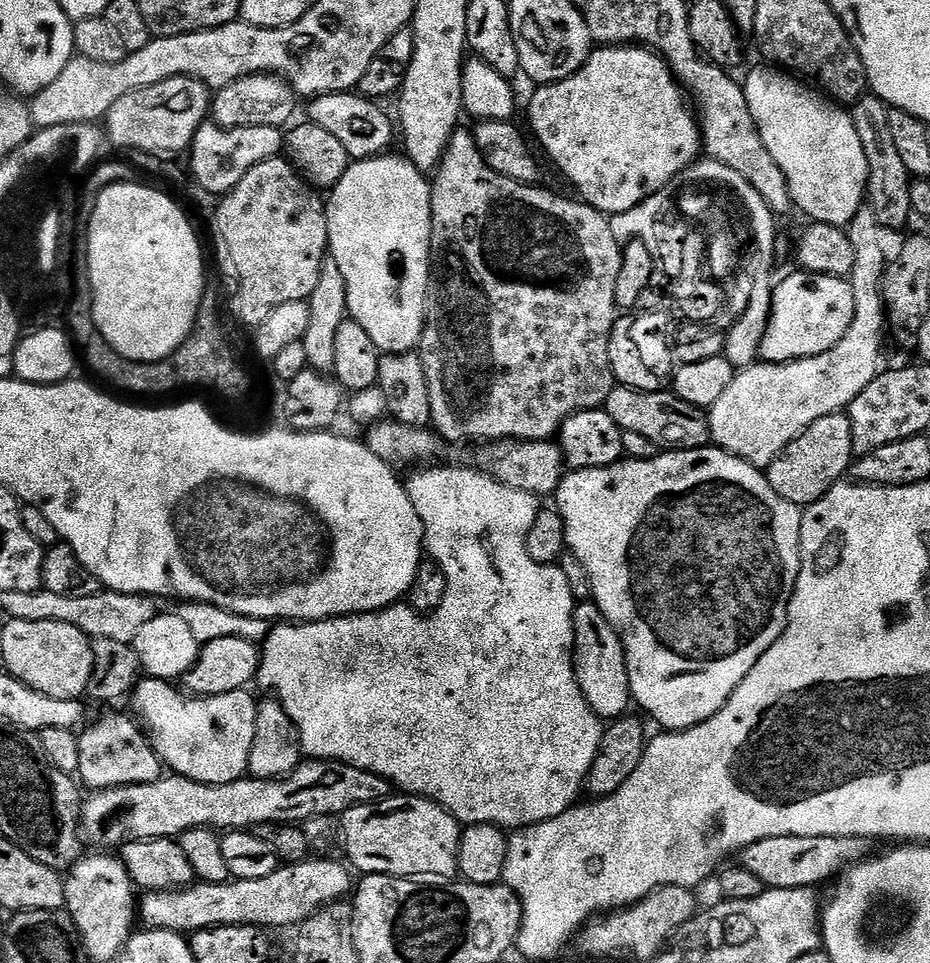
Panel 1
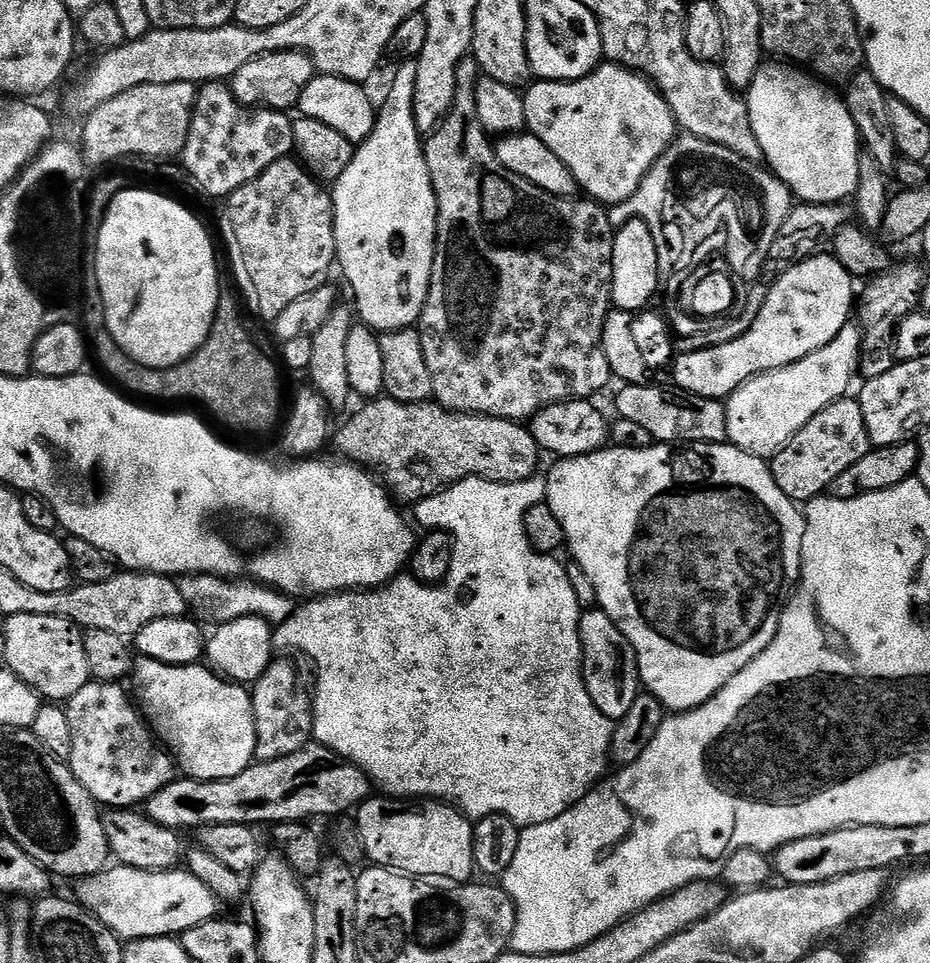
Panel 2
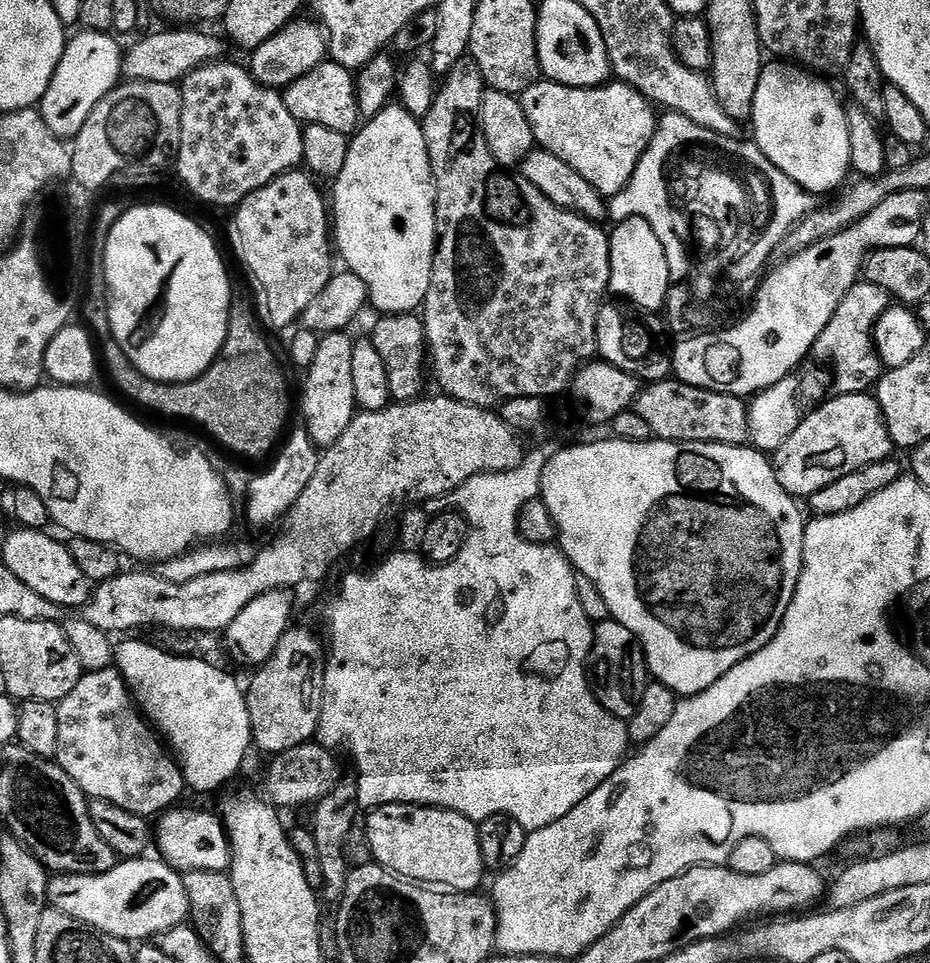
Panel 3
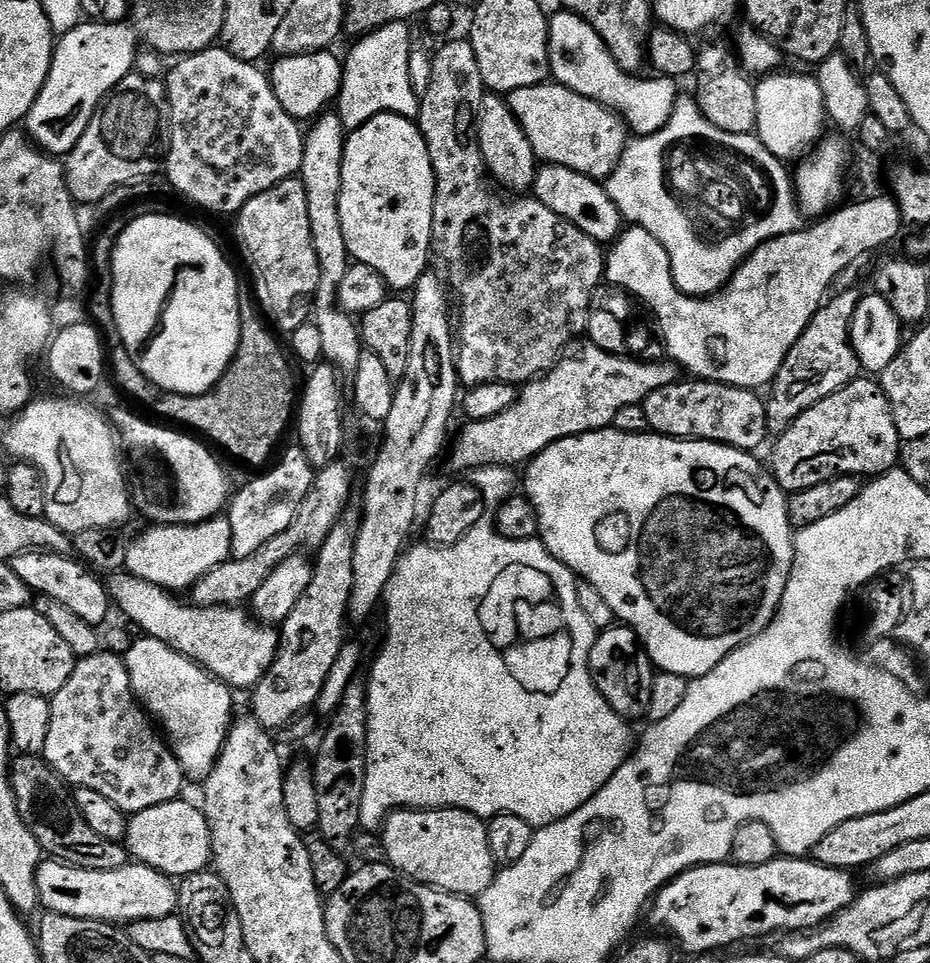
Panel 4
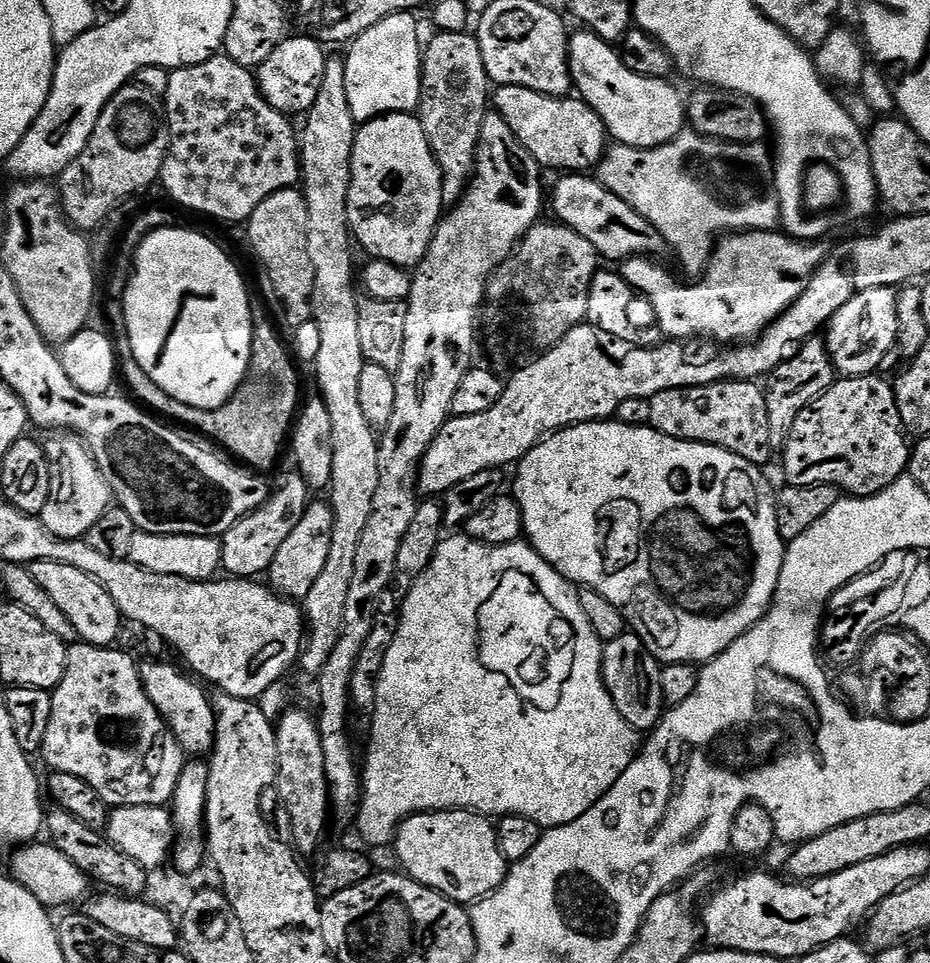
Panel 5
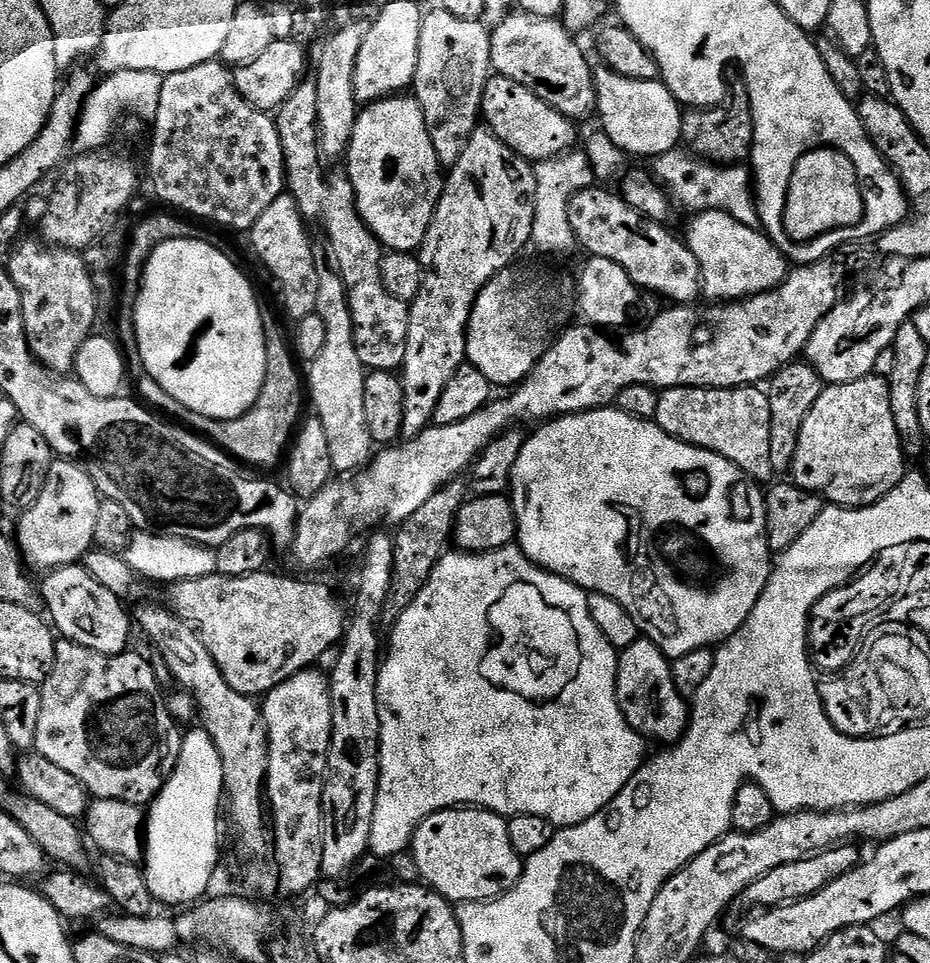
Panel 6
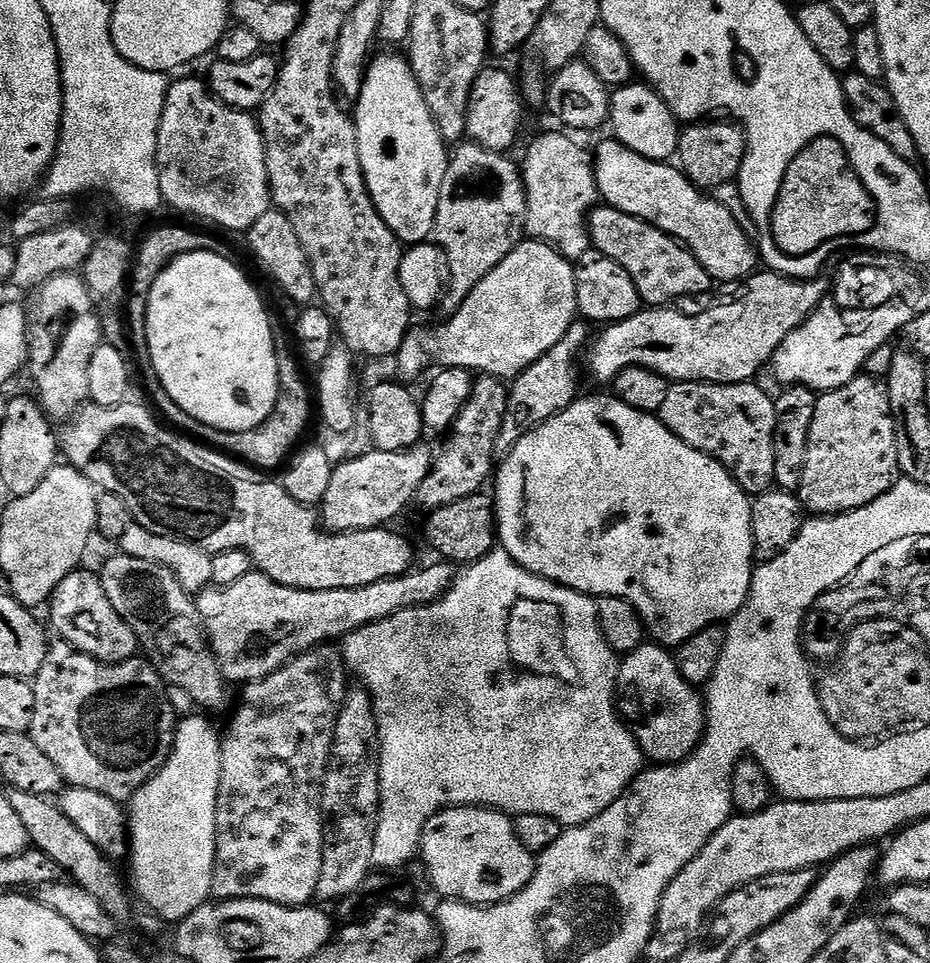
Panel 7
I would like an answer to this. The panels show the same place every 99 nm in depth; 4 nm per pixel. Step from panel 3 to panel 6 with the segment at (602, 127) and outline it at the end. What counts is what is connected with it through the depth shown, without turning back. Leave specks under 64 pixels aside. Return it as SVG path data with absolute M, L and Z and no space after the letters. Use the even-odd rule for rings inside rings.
M495 74L489 76L482 94L480 114L487 131L529 162L561 156L575 145L572 143L576 140L577 125L554 110L554 106L542 102L542 98L534 94L534 90L526 90L522 82L514 82L514 78Z

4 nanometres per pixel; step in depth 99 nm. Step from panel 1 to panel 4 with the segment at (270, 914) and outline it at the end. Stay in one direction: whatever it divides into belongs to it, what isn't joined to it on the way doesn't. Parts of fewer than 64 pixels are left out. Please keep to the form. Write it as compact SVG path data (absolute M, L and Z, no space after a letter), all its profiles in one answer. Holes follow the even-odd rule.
M48 858L36 875L40 891L40 908L44 912L66 914L70 918L103 920L127 926L133 920L166 918L178 908L178 888L169 877L148 864L129 862L118 870L86 870Z

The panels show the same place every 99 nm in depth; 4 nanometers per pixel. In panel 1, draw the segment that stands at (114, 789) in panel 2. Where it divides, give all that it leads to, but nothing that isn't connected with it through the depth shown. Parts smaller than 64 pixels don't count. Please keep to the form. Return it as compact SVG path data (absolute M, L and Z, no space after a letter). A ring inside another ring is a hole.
M131 715L129 716L104 716L97 724L89 723L79 733L80 771L78 776L81 781L84 779L89 784L89 789L149 784L161 779L160 756L152 749L151 739L146 735L145 729Z

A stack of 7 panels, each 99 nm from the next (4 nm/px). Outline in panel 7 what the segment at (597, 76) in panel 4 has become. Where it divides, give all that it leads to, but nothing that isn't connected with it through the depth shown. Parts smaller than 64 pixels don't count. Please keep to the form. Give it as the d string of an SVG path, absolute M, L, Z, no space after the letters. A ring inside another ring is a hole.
M633 82L625 84L622 88L617 88L611 93L612 114L610 117L611 135L626 145L634 154L642 154L642 158L651 160L671 161L677 155L676 147L680 141L682 131L681 125L676 119L676 115L666 106L666 102L647 83Z

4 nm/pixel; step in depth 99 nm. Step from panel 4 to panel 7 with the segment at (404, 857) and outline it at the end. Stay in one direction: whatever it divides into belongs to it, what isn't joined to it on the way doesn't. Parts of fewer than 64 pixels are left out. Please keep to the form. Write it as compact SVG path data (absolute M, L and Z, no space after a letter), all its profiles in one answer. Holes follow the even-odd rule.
M461 806L437 812L426 822L418 852L430 870L433 889L440 891L441 897L477 906L510 899L536 872L537 857L518 842L513 817L494 808Z

